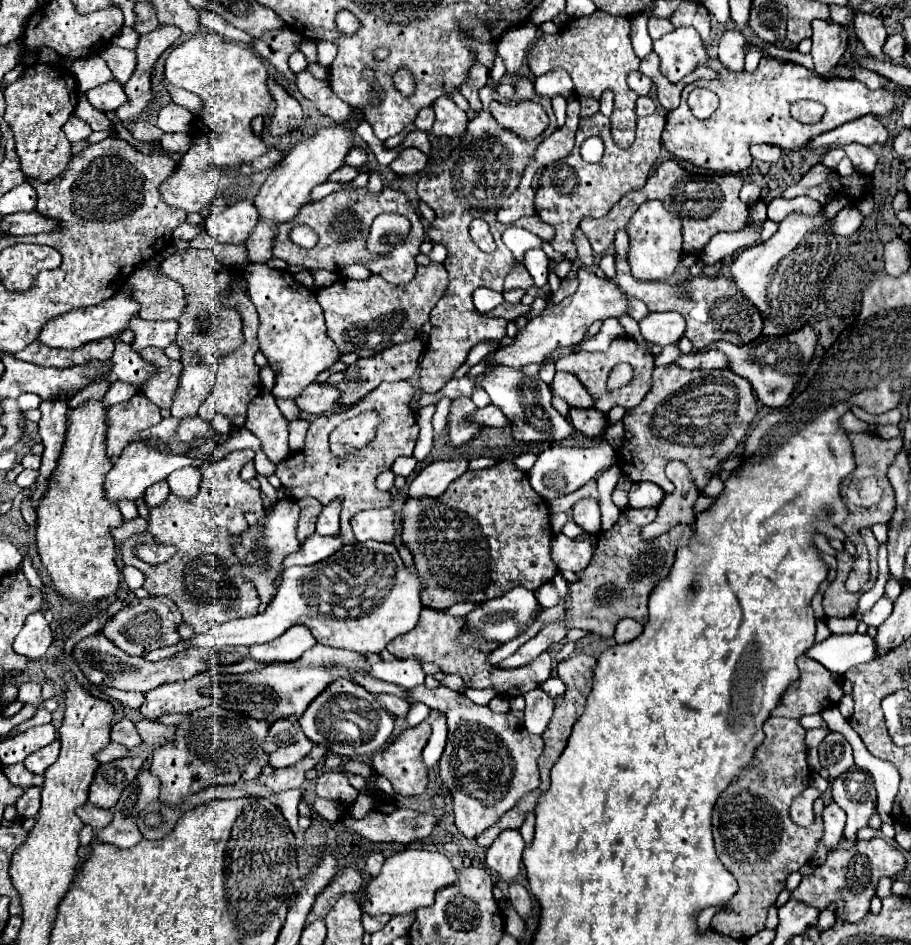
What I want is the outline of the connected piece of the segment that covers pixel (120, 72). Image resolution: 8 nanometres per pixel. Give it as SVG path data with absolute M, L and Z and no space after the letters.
M110 44L108 48L104 48L100 52L100 56L104 58L104 62L108 64L108 68L112 70L114 80L118 80L120 84L128 82L128 76L134 72L136 66L136 54L132 50L126 48L118 48L114 44Z

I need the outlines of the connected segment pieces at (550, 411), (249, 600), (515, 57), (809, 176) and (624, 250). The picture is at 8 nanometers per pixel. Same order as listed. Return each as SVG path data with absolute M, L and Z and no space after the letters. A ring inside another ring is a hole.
M532 364L522 370L512 370L504 366L496 366L480 376L484 390L488 392L494 406L498 406L504 416L510 420L512 438L520 442L558 442L570 438L574 434L574 426L556 412L550 404L552 392L548 384L538 378L538 370L544 364Z
M236 450L228 454L222 462L208 466L202 474L200 490L196 496L184 500L174 492L160 506L150 508L148 530L142 534L134 534L125 540L120 552L125 564L134 566L144 572L146 580L142 588L148 594L168 596L176 602L178 610L184 616L196 634L210 630L216 624L224 624L226 620L254 616L260 604L256 590L244 576L240 576L240 564L232 552L232 536L238 536L248 528L244 520L244 512L260 512L262 498L260 490L254 490L248 482L240 480L240 470L244 464L254 460L254 450ZM143 543L174 544L178 548L176 556L164 564L150 566L144 564L135 552L136 545Z
M530 22L510 28L508 32L504 32L500 36L500 40L496 42L496 48L498 48L498 54L504 58L508 74L512 74L512 76L520 74L524 56L534 40L536 40L536 26Z
M816 164L816 166L812 166L812 168L804 174L804 178L802 178L798 184L790 186L782 196L784 196L784 198L796 198L798 194L804 194L806 188L812 188L812 186L818 186L820 182L824 182L824 180L828 178L828 174L832 174L832 172L834 172L834 170L832 170L832 168L826 168L824 164Z
M618 230L616 232L616 238L614 238L614 248L620 254L620 258L626 258L628 256L628 244L630 244L630 238L628 238L626 230Z

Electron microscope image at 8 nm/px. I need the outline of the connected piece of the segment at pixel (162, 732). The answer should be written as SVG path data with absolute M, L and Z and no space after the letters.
M152 720L136 722L136 730L138 730L142 742L152 744L152 746L160 746L174 736L174 726L162 726L162 724L156 724Z

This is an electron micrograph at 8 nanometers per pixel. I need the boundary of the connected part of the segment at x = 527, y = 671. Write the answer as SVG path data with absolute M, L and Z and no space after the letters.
M422 608L420 620L416 628L388 644L388 652L396 658L416 658L420 662L432 662L440 668L440 672L446 674L458 674L468 688L496 688L504 696L522 696L532 688L538 688L542 682L546 682L553 672L553 662L550 662L550 654L542 652L536 660L532 660L526 666L520 668L500 668L496 664L488 662L488 654L498 646L496 642L476 640L474 646L460 646L458 638L466 630L464 618L454 618L446 612L434 610L434 608Z

